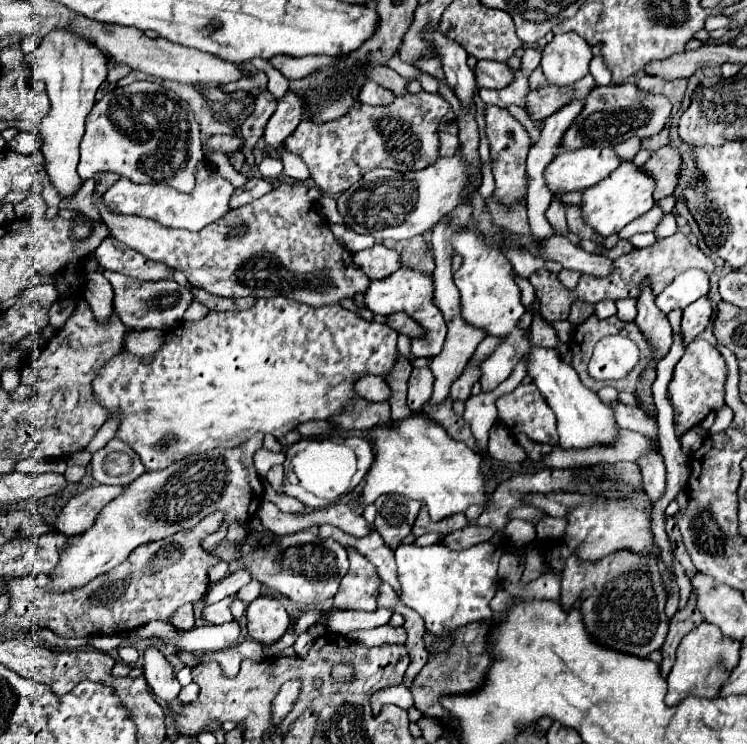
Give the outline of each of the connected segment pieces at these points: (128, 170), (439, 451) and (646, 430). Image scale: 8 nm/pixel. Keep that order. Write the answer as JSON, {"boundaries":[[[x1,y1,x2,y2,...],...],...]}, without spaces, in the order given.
{"boundaries":[[[134,81,126,87,116,87,114,91,104,95,90,111,86,119,86,133,80,143,78,175,84,183,96,171,114,171,132,179,134,183,166,183,178,191,188,193,194,187,194,167,202,157,204,153,200,127,188,103,160,81]],[[412,415,404,419,400,427,372,429,372,439,376,461,370,467,366,485,362,489,366,505,374,503,378,495,398,493,424,501,434,521,464,513,470,505,480,505,482,509,490,507,492,497,486,495,490,477,482,473,482,455,472,451,466,443,450,439,442,425,428,421,422,415]],[[618,403,616,411,614,411,614,417,616,417,616,423,622,429,632,429,632,431,638,431,642,435,648,435,650,439,658,439,658,423,656,423,656,419,652,419,650,415,646,415,638,407]]]}

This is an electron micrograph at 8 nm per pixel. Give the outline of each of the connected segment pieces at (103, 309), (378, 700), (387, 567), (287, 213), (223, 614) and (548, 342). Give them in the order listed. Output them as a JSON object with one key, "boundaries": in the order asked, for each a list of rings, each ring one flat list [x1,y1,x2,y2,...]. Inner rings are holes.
{"boundaries":[[[94,271,88,275,84,297,88,299,92,311,96,311,98,319,108,319,108,315,112,313,114,291,112,291,112,285,108,283,108,279,100,271]],[[404,681,398,685,392,685,392,687,382,687,370,695,370,705,372,705,374,713,378,713,382,709,382,705,386,705,386,703,394,703,402,709,412,707,412,695,410,695,408,687,404,685]],[[325,524,319,527,320,539,332,538,338,543,342,543,344,547,356,547,356,551,366,557,376,569,382,581,390,583,392,589,400,595,400,581,398,581,398,573,396,573,396,561,394,561,394,553,390,551,390,547,384,545,384,541,380,539,380,533,376,529,370,529,370,533,366,537,352,537,348,533,344,533,337,527]],[[278,185,268,195,256,199,250,205,238,207,228,211,228,215,220,217,218,221,206,225,202,231,190,233,180,229,168,229,160,223,144,217,128,217,118,215,110,211,98,191,92,193,92,203,98,207,102,223,110,229,110,235,118,241,126,243,128,247,136,247,142,255,148,255,148,259,164,261,172,269,180,269,188,281,196,287,206,289,212,295,220,297,274,297,284,295,290,299,296,299,300,303,306,303,310,307,322,307,322,305,336,305,342,299,352,299,356,293,366,293,370,287,368,275,354,263,354,255,336,243,332,231,322,215,318,213,318,205,308,199,308,187,304,185],[276,265,288,269,290,273,276,273]],[[238,593,228,595,228,597,224,597,222,601,218,601,218,603,214,603,214,605,204,607,204,611,202,611,202,619,208,621,208,623,216,623,216,625,218,625,218,623,232,621,230,605,232,605,232,601,236,601,236,599,238,599]],[[538,297,534,299,534,305,532,305,533,321,530,327,530,340,533,345,540,345,542,347,556,348,560,340,557,336,555,329,552,325,544,320,540,314,540,301]]]}

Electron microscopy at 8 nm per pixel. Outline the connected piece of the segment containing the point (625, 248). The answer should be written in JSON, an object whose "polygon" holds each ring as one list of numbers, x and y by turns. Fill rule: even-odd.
{"polygon":[[620,239,618,243,616,243,616,247,614,249,605,249,600,247,601,251,604,251,606,255,612,255,612,257,620,257,620,255,624,255,624,253,628,253,628,251,634,251,636,247,630,243,630,239]]}

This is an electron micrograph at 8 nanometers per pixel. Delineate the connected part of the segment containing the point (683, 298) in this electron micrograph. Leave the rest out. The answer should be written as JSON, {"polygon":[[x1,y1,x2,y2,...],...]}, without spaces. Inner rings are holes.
{"polygon":[[700,269,684,271,656,297,656,305,664,313,670,313,674,309,686,309,692,301,700,299,700,295,706,295,708,287,710,283,704,271]]}

